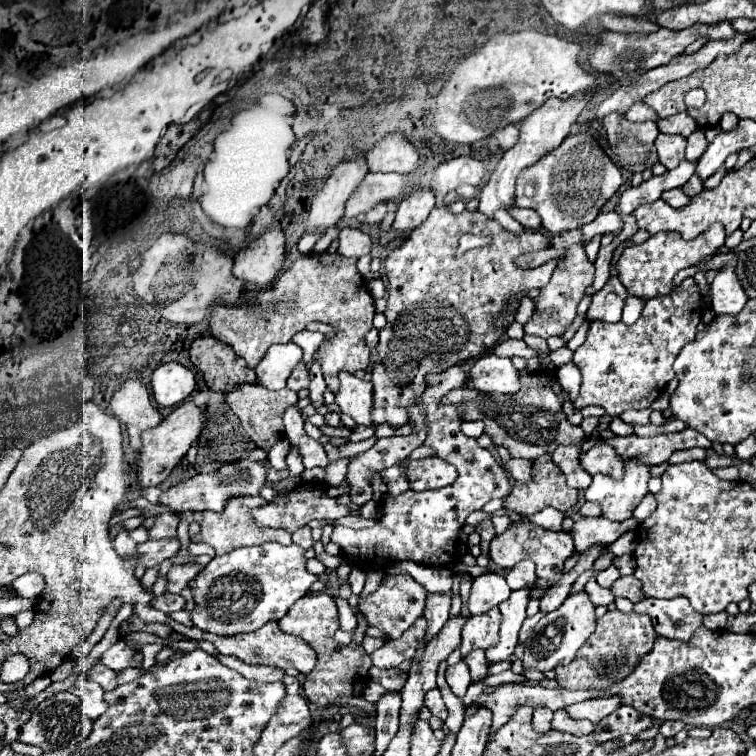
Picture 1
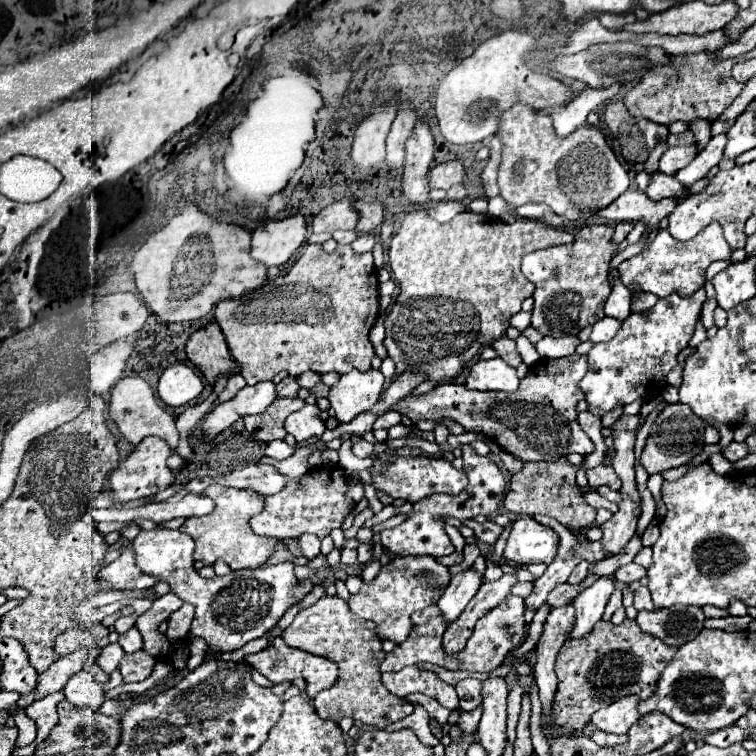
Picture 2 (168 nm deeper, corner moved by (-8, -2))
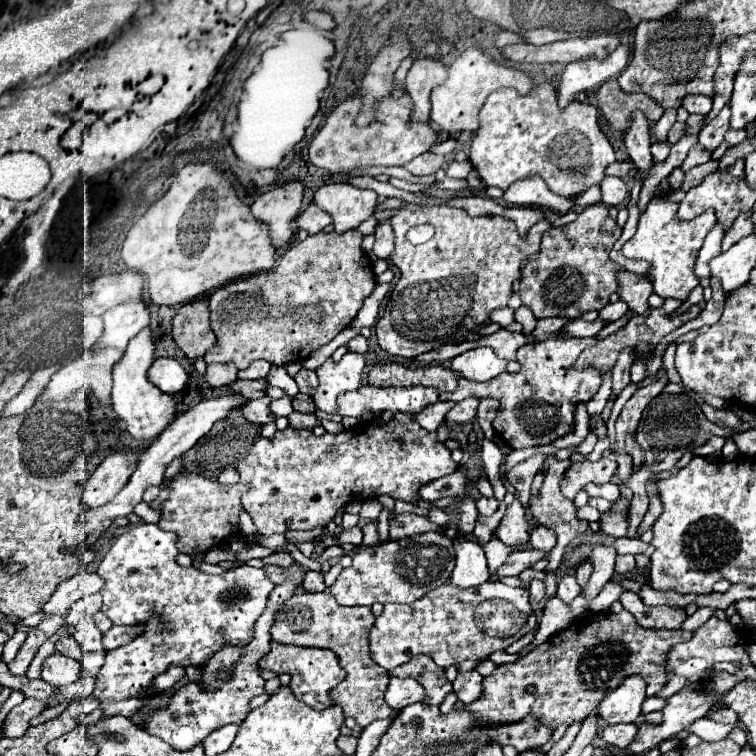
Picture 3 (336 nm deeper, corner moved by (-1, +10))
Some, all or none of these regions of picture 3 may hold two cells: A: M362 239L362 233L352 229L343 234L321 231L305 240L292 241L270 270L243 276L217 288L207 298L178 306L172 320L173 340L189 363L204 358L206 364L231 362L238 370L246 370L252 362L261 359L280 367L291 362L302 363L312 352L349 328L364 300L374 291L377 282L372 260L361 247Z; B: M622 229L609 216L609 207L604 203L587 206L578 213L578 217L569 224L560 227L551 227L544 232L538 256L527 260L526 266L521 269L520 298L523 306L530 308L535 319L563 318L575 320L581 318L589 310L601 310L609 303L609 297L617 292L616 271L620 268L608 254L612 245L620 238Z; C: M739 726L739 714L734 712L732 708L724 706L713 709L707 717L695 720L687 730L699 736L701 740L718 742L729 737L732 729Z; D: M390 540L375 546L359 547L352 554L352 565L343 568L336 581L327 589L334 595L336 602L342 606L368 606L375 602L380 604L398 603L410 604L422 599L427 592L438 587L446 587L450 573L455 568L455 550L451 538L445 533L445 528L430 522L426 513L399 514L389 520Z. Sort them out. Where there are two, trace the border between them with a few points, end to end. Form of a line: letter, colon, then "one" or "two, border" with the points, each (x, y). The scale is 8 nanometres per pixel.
A: two, border (207, 297), (210, 327), (216, 340), (203, 355), (204, 357)
B: one
C: two, border (707, 716), (724, 723), (738, 723)
D: two, border (444, 533), (425, 531), (409, 537), (390, 540)

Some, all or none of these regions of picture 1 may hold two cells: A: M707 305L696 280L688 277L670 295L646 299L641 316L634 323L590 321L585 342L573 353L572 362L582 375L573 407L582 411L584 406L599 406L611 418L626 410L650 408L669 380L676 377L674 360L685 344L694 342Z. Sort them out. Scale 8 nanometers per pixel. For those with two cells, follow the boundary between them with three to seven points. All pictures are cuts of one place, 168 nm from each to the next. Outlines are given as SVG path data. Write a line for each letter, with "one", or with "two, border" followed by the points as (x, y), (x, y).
A: one

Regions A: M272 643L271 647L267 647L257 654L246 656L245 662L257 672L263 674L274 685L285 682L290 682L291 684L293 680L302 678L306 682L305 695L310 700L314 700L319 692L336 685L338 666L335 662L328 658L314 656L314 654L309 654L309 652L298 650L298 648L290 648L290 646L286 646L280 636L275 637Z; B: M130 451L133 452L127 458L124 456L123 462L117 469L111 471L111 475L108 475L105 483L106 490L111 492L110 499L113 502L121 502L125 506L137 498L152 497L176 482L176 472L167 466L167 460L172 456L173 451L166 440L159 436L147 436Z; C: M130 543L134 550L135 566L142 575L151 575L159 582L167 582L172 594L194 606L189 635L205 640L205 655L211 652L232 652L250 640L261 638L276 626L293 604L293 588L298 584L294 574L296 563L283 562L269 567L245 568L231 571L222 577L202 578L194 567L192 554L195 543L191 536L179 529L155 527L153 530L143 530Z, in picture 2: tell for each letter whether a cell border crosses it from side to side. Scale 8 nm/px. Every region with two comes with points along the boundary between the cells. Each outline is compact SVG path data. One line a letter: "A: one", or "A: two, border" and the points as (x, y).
A: one
B: one
C: one

